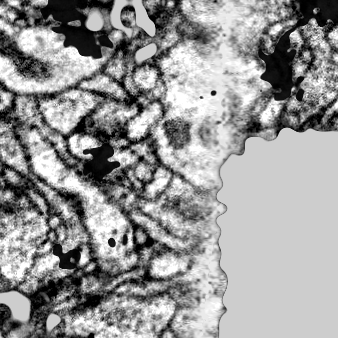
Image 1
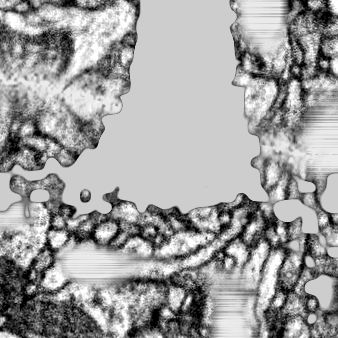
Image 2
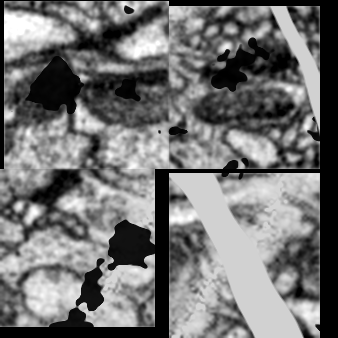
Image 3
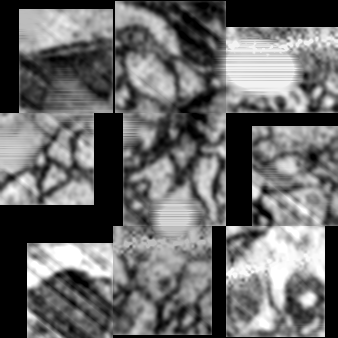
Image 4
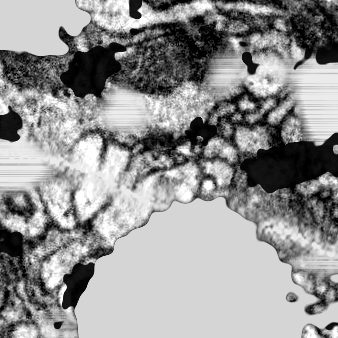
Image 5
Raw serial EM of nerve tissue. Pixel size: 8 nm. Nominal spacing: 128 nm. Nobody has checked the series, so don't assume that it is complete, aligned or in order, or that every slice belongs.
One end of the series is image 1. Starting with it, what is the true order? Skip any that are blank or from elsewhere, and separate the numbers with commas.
1, 2, 3, 4, 5

